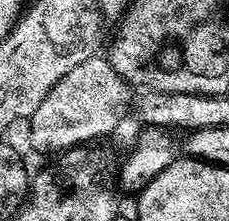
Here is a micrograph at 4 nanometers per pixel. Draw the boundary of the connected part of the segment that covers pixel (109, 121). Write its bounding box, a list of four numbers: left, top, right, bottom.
[29,55,133,151]

